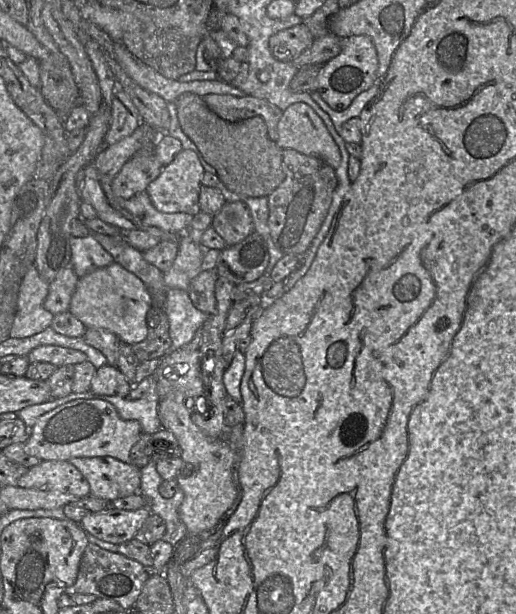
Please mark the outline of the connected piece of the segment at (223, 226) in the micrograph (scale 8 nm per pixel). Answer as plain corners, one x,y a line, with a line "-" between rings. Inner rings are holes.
242,201
226,202
212,217
212,226
227,246
233,246
254,231
248,206

